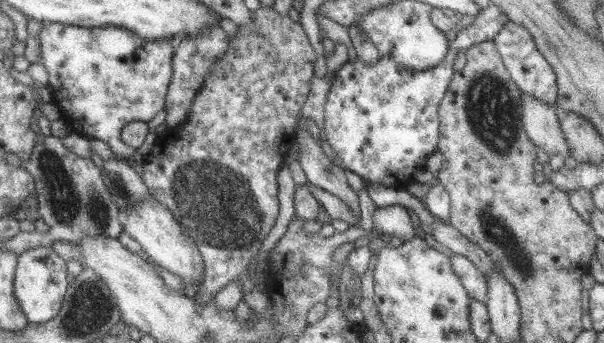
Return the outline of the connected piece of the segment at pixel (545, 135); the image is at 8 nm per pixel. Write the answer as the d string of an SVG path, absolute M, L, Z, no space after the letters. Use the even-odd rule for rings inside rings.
M521 93L519 112L522 127L527 138L548 156L560 154L564 159L570 156L564 136L556 117L557 106L546 105L532 96Z

